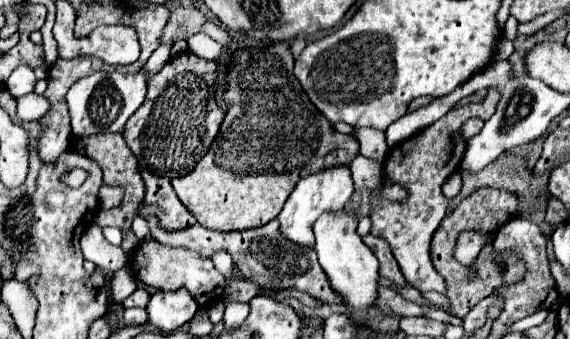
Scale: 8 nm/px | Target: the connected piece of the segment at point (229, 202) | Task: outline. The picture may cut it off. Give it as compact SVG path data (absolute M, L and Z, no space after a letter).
M271 43L265 47L239 49L231 55L233 57L227 79L229 91L225 93L229 109L219 135L193 173L171 181L177 197L197 217L199 225L215 231L243 231L269 223L279 215L301 177L319 173L321 169L349 165L359 155L357 139L353 135L335 131L307 99L305 91L293 75L293 55L289 45Z

